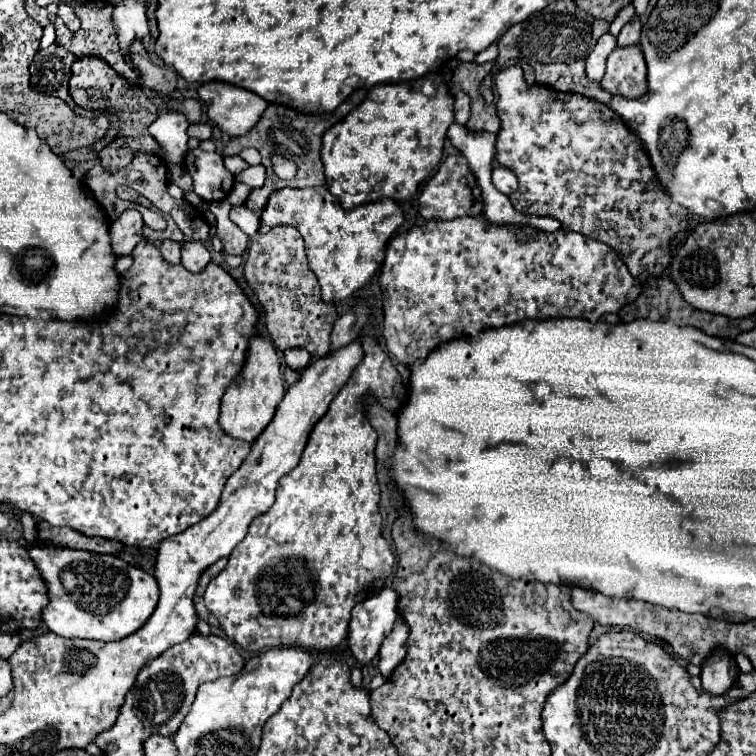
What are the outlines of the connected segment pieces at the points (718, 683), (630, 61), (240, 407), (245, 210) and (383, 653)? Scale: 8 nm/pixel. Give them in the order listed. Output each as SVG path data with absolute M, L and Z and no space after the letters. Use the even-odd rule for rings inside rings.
M712 652L704 664L702 664L702 688L712 694L712 696L724 696L736 676L740 674L740 668L736 662L732 662L734 658L728 652Z
M640 46L616 48L608 56L608 68L600 86L612 96L618 94L626 100L642 98L642 94L648 90L648 78Z
M262 336L252 338L250 348L248 348L248 358L244 364L244 372L240 380L236 380L222 398L220 426L228 436L252 444L260 436L260 432L270 424L278 402L284 396L284 380L282 380L280 366L282 362L272 342Z
M246 204L234 206L234 208L230 210L230 218L232 218L232 222L236 222L236 226L238 226L244 234L252 236L252 234L258 232L260 218L256 218L256 212L250 210Z
M398 618L394 630L384 638L378 654L378 670L384 678L388 678L392 670L406 658L406 640L408 640L408 626L402 618Z

